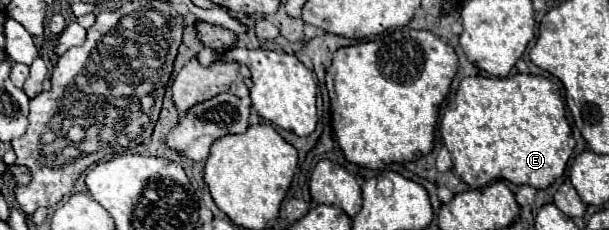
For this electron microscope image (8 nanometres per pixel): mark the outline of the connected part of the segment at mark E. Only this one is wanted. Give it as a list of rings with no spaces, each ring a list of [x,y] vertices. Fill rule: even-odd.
[[[534,74],[464,78],[440,120],[440,136],[452,154],[454,172],[470,188],[508,180],[544,190],[564,174],[574,150],[558,86]]]

